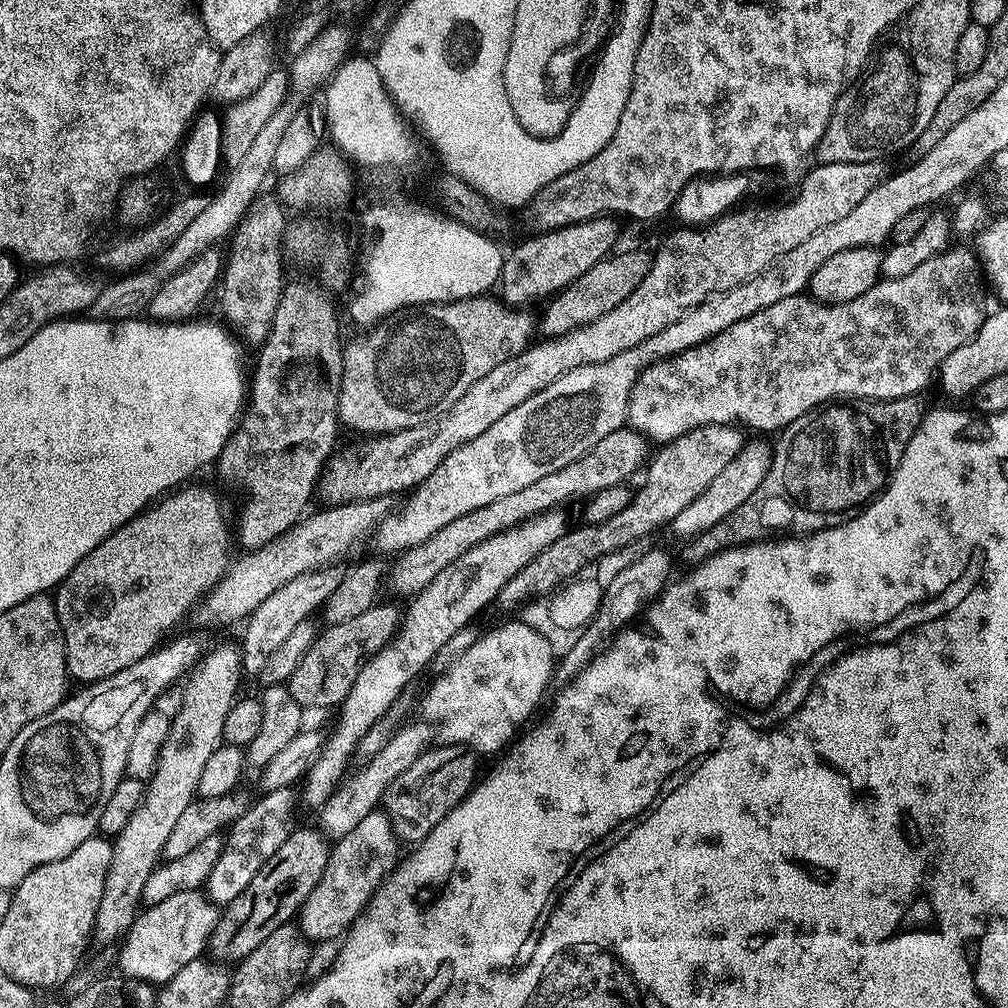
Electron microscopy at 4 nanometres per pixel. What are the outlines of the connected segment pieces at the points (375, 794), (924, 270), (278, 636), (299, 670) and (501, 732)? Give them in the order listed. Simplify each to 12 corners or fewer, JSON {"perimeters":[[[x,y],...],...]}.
{"perimeters":[[[427,719],[404,725],[319,809],[338,841],[433,743]],[[952,246],[645,368],[627,423],[776,434],[916,396],[986,315]],[[315,575],[286,582],[247,617],[242,668],[263,673],[329,589]],[[392,604],[328,624],[286,687],[305,710],[343,704],[402,621]],[[529,624],[472,640],[423,715],[443,739],[503,753],[553,680]]]}

